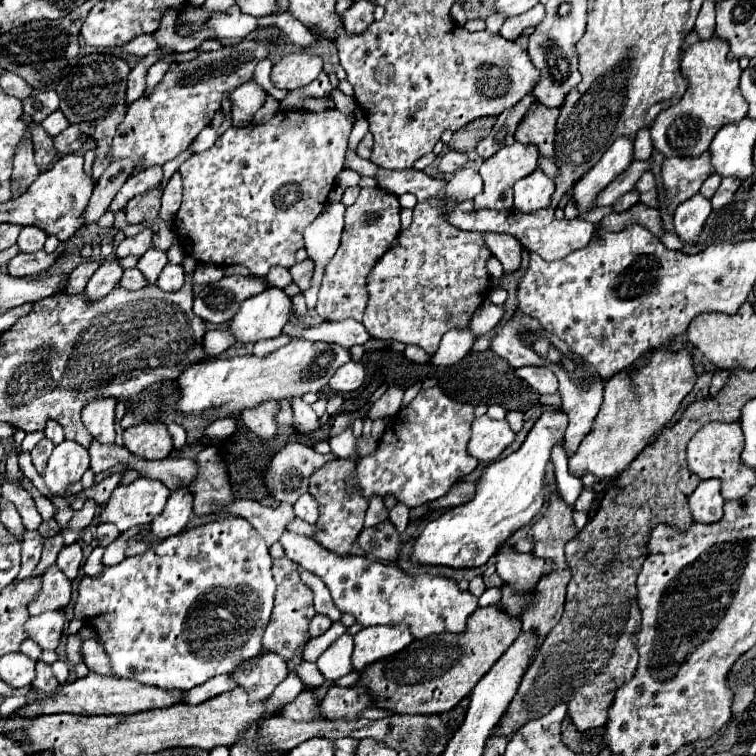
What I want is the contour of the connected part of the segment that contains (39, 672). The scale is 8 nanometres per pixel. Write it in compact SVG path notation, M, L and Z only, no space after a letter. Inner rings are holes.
M46 662L36 664L36 678L34 678L32 686L36 690L42 690L42 692L54 692L60 686L60 682L56 680L50 664L46 664Z

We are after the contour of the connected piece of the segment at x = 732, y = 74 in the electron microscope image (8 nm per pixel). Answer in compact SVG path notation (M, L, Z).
M722 38L698 40L686 48L682 56L682 74L690 82L686 94L678 104L662 110L650 128L654 148L666 158L700 156L708 150L710 140L722 126L738 122L748 114L748 104L738 88L742 70L738 60L728 60L728 48L730 46Z

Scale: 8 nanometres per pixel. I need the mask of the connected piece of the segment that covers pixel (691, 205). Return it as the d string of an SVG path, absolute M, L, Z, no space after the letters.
M696 192L690 200L682 202L674 212L676 234L682 242L694 242L702 232L702 226L712 212L712 204L700 192Z

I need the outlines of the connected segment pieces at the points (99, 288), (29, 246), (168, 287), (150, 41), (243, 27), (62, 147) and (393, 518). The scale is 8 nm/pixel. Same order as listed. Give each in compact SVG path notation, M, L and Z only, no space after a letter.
M112 258L112 260L106 260L96 272L94 276L90 278L84 294L88 296L88 300L102 300L122 278L124 274L124 268L120 266L120 258Z
M24 226L18 238L18 246L22 252L38 252L44 248L48 234L36 226Z
M166 264L164 270L160 272L160 278L156 280L158 288L162 288L164 292L174 292L178 288L182 288L184 284L184 270L180 264Z
M142 34L142 36L138 36L132 42L128 42L128 44L122 46L124 52L140 56L140 58L144 58L148 52L152 52L156 48L158 48L158 42L156 42L156 38L152 34Z
M232 6L230 10L222 12L222 14L214 14L204 28L214 28L216 40L244 40L250 32L254 32L258 28L258 18L244 14L238 6Z
M68 126L64 132L60 132L56 138L54 138L54 148L60 152L60 154L70 154L70 152L76 152L80 150L80 146L86 142L86 136L80 132L78 126Z
M400 502L390 510L390 522L394 524L394 528L396 528L400 534L406 530L406 526L408 526L408 522L410 522L408 512L410 512L410 508L404 506L404 504L400 504Z

